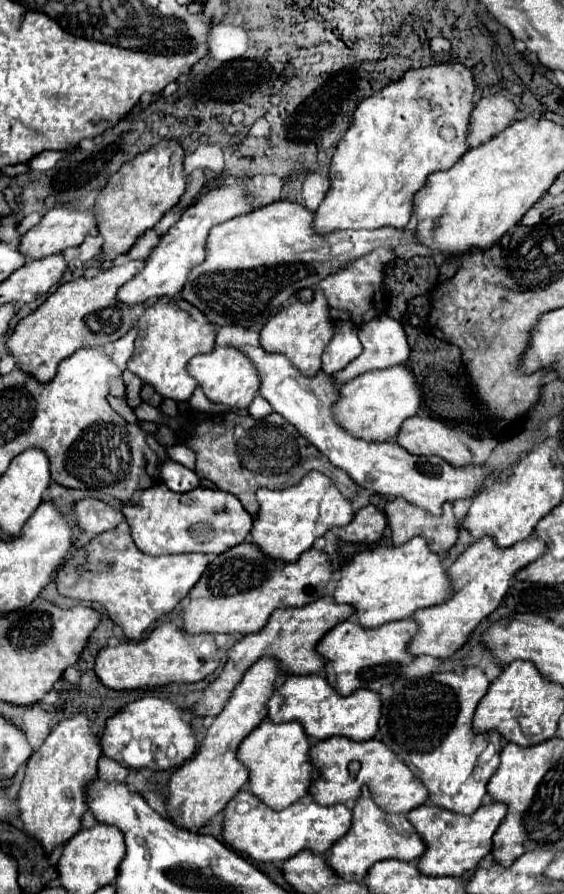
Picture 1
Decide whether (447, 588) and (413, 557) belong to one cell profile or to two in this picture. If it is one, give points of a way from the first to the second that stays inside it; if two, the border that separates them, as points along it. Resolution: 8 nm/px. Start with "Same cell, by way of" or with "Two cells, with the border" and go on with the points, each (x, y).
Same cell, by way of (436, 573), (410, 572)

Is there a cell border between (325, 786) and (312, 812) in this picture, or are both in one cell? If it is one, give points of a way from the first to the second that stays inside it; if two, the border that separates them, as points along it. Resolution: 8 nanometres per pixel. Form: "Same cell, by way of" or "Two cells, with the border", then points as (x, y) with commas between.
Two cells, with the border (309, 798), (312, 798), (315, 802), (324, 805), (333, 805), (341, 803), (348, 804), (351, 806)

